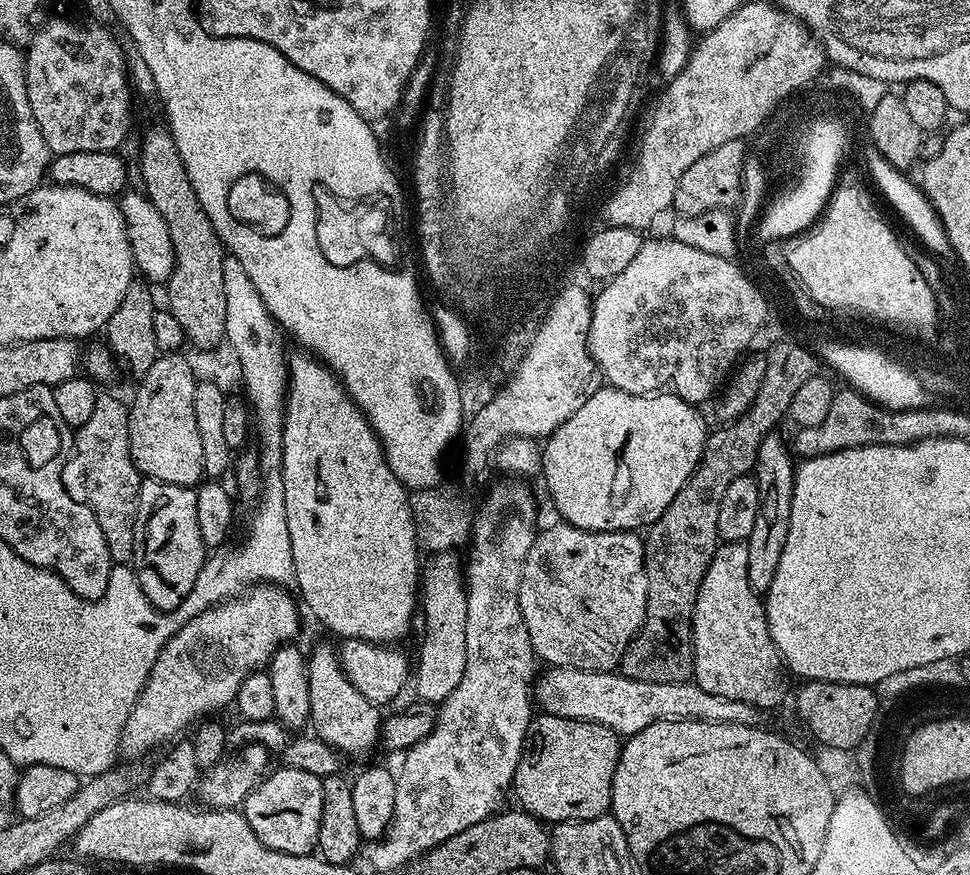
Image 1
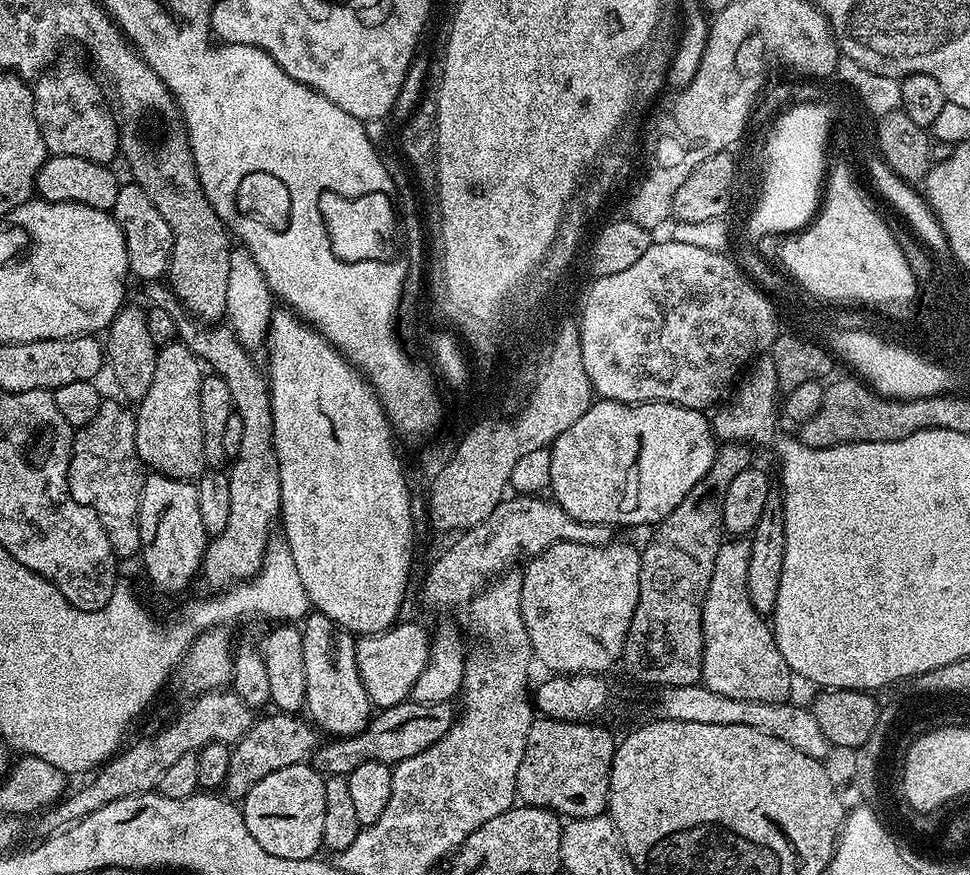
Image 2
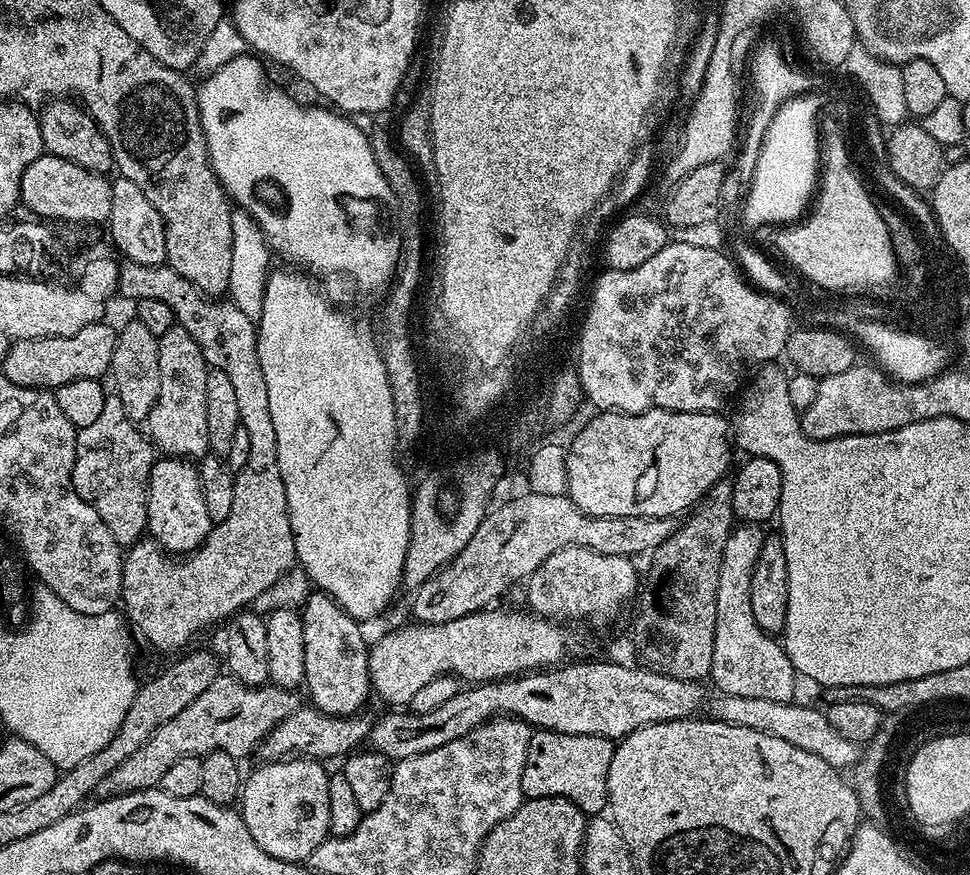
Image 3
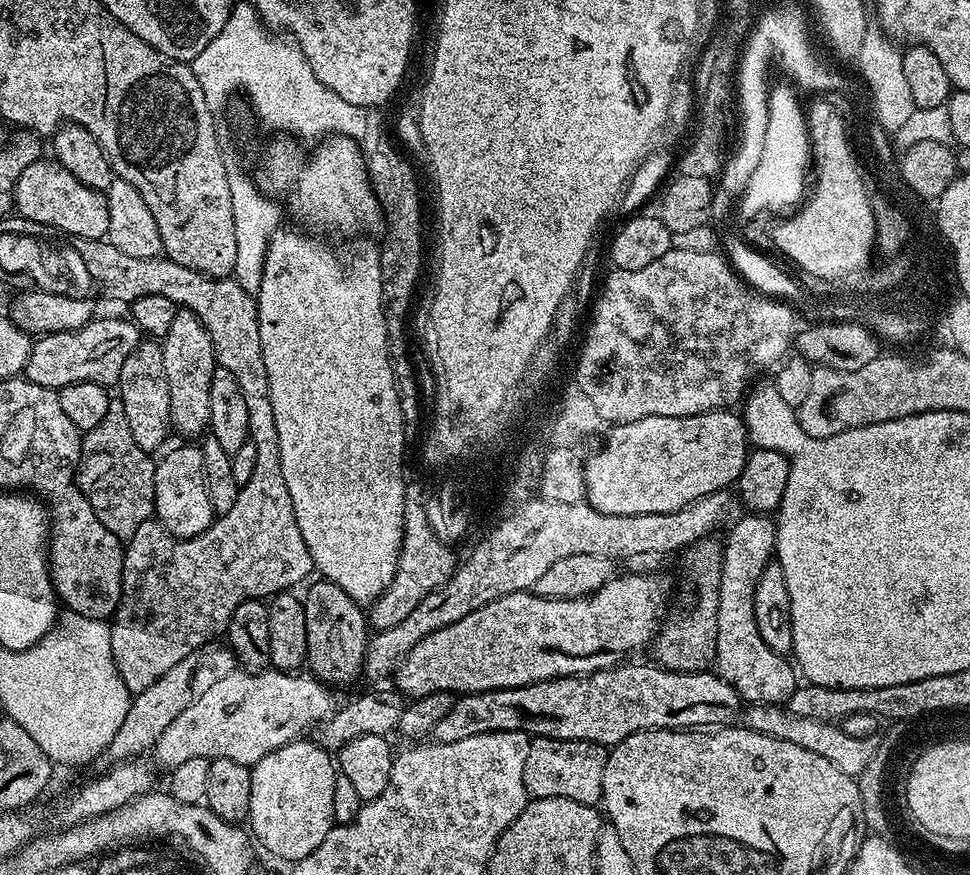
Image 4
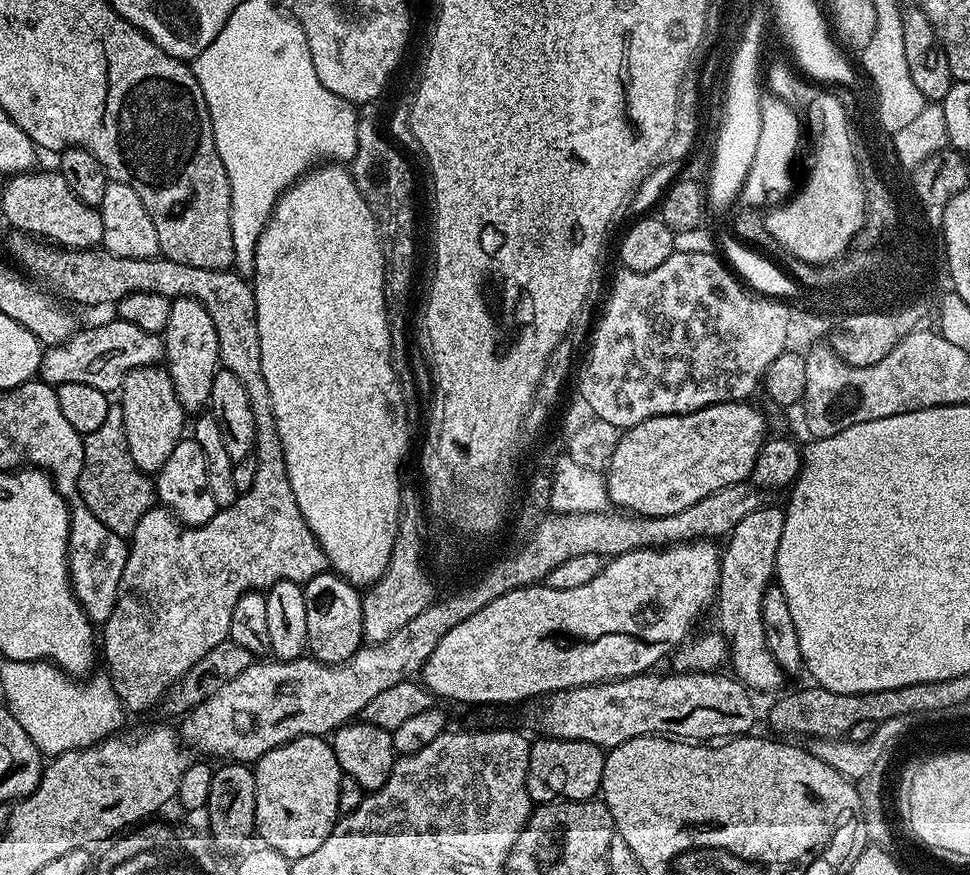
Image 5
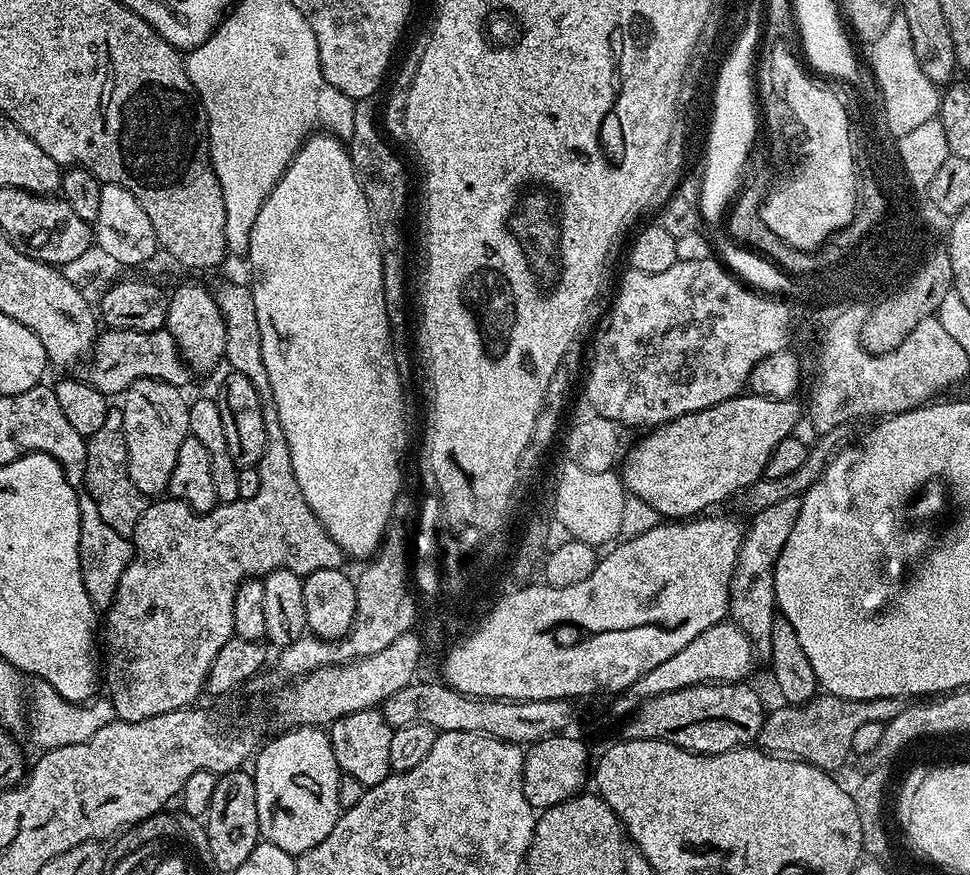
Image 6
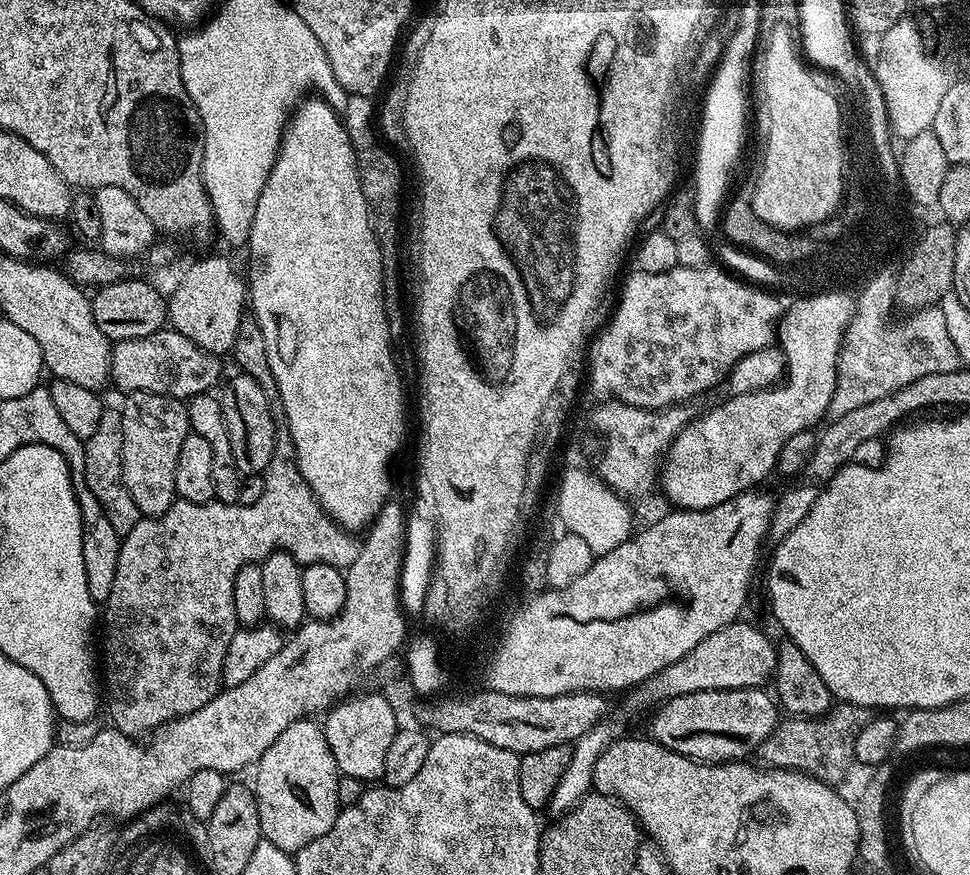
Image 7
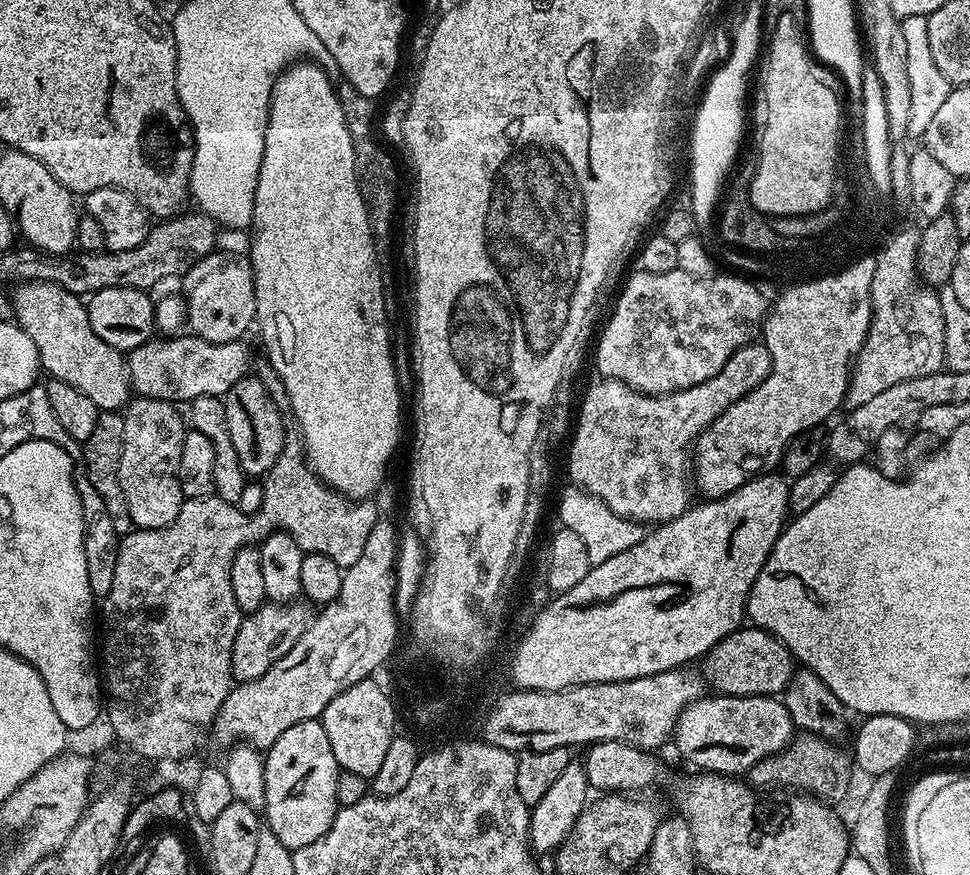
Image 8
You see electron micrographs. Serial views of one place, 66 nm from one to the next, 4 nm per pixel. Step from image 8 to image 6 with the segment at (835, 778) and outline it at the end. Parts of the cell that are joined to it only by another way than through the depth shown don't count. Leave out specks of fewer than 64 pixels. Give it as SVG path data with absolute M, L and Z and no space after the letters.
M818 694L805 704L784 704L767 713L758 737L759 747L794 760L804 760L824 772L835 773L852 752L854 734L866 722L885 725L906 707L903 699L870 698L855 700Z

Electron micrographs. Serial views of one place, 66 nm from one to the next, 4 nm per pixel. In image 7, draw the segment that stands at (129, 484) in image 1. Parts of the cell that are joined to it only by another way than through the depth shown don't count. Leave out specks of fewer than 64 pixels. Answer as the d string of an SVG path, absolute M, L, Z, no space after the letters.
M114 406L105 407L102 414L102 422L98 422L98 430L90 434L90 438L84 441L84 457L86 458L86 486L90 486L90 494L98 498L98 506L106 514L110 526L114 526L121 538L130 534L134 526L142 518L138 506L134 506L134 498L124 485L122 478L122 454L124 453L124 435L122 434L122 418L120 408Z

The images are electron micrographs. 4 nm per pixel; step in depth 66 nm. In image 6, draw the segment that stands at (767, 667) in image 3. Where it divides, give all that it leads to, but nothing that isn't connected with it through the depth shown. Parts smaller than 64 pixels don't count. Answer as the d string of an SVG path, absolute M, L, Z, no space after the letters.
M801 497L785 498L774 506L766 506L766 510L755 513L744 530L744 541L738 554L736 569L732 575L730 586L730 602L728 616L731 623L737 624L748 635L752 643L753 653L764 662L771 661L770 626L778 614L776 607L776 591L774 590L774 574L776 560L782 554L782 546L786 546L786 538L790 538L790 530L794 530L794 522L798 522L798 510Z

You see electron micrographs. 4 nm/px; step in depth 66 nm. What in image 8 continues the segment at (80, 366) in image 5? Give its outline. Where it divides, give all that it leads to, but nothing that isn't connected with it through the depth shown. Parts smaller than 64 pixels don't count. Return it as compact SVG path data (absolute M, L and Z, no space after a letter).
M172 334L160 339L164 340L147 340L133 352L127 353L128 373L136 396L173 402L191 402L203 396L222 398L234 386L234 382L249 375L248 348L240 340L215 344L191 334Z

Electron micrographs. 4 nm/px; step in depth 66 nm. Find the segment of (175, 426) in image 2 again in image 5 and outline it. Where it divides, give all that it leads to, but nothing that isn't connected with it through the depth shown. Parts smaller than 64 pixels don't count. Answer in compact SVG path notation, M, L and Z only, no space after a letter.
M177 296L170 306L170 319L163 330L164 360L168 377L172 379L174 394L185 413L196 414L212 399L212 387L221 367L218 350L218 330L206 314L206 306L189 296Z

